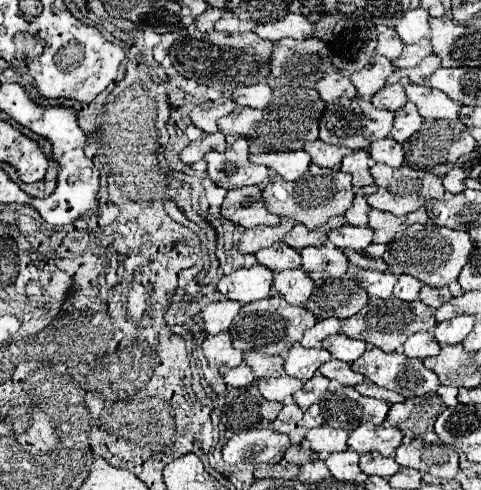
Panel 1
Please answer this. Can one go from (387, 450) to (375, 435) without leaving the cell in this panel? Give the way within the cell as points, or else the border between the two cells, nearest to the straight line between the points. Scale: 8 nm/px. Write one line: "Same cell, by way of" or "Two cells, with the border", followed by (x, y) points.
Same cell, by way of (379, 444)

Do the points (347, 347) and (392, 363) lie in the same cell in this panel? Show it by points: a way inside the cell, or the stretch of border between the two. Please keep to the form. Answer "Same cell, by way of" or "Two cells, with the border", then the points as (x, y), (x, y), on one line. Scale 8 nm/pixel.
Two cells, with the border (351, 365), (356, 360), (358, 360), (358, 358), (360, 358), (360, 356), (362, 356), (364, 352), (366, 352), (368, 346)

